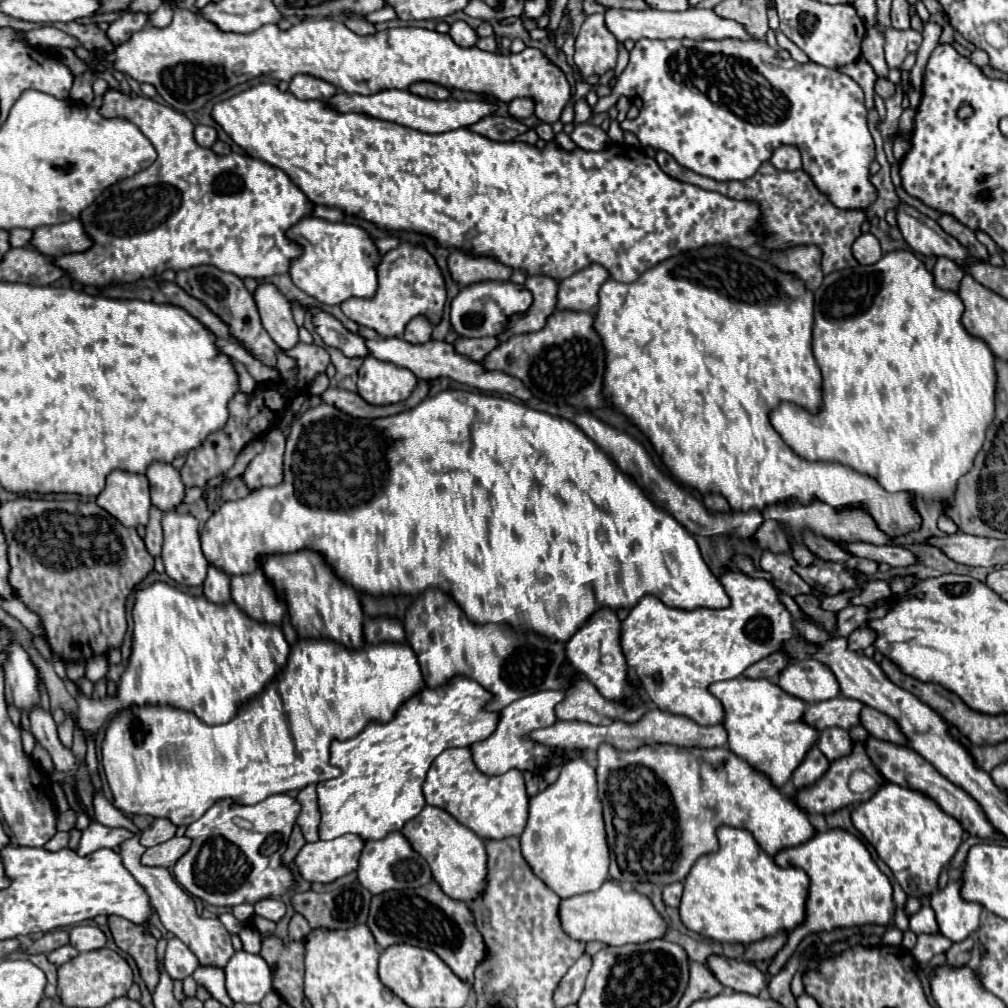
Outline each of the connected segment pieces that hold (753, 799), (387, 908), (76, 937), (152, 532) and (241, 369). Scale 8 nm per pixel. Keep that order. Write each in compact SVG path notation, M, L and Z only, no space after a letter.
M601 744L597 784L611 848L609 874L621 884L683 882L701 856L717 852L719 826L751 832L769 856L817 834L795 798L781 794L769 776L735 756L729 746L707 750L645 744L635 752L621 752Z
M435 882L417 890L373 896L367 926L383 950L393 944L411 944L431 950L467 984L473 984L475 968L487 958L487 946L475 926L469 906L441 894L441 888Z
M93 924L73 926L69 936L71 936L71 946L77 948L79 952L99 950L99 948L105 948L107 944L107 936L101 932L99 926L93 926Z
M155 506L151 508L151 514L149 514L149 526L147 526L147 536L143 538L145 540L145 548L147 552L157 558L161 556L161 544L163 544L163 532L161 532L161 516L163 512L157 510Z
M233 360L233 364L237 366L237 372L241 374L241 382L239 382L239 388L243 390L243 394L247 394L247 396L251 396L253 392L255 392L255 388L257 388L257 382L249 376L249 372L245 370L245 366L243 364L239 364L237 360Z

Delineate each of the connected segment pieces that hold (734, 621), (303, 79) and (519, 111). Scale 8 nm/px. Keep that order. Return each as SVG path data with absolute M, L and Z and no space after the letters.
M727 570L719 576L725 592L731 598L731 606L725 610L709 610L709 608L695 608L695 610L677 610L665 606L655 596L645 596L641 602L629 610L629 616L621 622L621 648L627 658L629 668L641 682L641 688L647 692L649 700L661 708L663 712L687 716L701 726L715 726L721 724L725 718L723 704L709 692L709 684L719 680L739 678L751 664L783 650L783 644L793 638L793 618L785 606L781 606L775 588L763 578L745 578L741 572Z
M299 74L289 82L289 92L301 100L329 100L331 96L339 94L339 88L329 82L321 82L319 78Z
M521 98L519 102L509 102L509 114L517 120L527 120L535 114L533 98Z

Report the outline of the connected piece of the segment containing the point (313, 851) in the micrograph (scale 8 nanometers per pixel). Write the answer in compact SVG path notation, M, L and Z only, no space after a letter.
M345 834L329 842L319 840L315 844L305 844L299 850L295 864L305 880L327 884L359 868L363 846L365 840L357 834Z

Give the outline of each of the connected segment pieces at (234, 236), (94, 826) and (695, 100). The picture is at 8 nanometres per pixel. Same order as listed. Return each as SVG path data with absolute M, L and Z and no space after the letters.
M107 90L99 112L107 118L123 116L137 124L155 146L157 160L141 174L111 186L105 194L101 194L101 198L97 198L97 202L93 202L93 206L89 206L89 210L85 210L85 214L81 214L85 232L95 240L95 244L87 252L55 258L57 266L65 266L77 282L87 286L135 282L139 276L151 278L155 274L163 274L165 270L177 272L201 264L211 264L239 278L255 280L289 272L291 262L301 256L303 246L289 240L287 230L303 218L313 216L315 206L283 170L251 156L217 156L213 150L197 146L193 140L193 124L183 114L145 96L129 98L123 92Z
M91 822L89 828L83 830L77 854L89 856L101 848L119 848L125 840L133 838L135 834L127 828L109 828L99 822Z
M641 38L641 42L635 42L635 48L631 50L631 58L627 68L621 72L619 80L615 82L611 93L603 98L599 98L597 104L592 108L592 115L607 112L610 107L616 105L621 96L627 96L631 104L639 108L639 116L635 120L625 120L621 122L621 128L627 132L633 132L641 146L651 146L655 150L663 150L675 158L675 162L683 168L689 168L701 176L713 178L717 182L729 182L729 180L745 180L751 178L759 164L769 160L773 150L781 144L793 144L801 150L803 156L803 170L811 174L815 186L829 194L829 200L839 206L839 208L867 208L875 200L875 188L869 182L869 164L875 160L875 146L873 138L867 128L867 108L863 102L863 90L857 86L855 80L851 80L847 74L839 70L829 70L825 66L817 66L813 62L807 64L797 64L793 58L779 58L779 48L771 48L767 42L759 40L733 40L733 38L723 38L723 40L691 40L691 38L669 38L669 40L649 40Z

